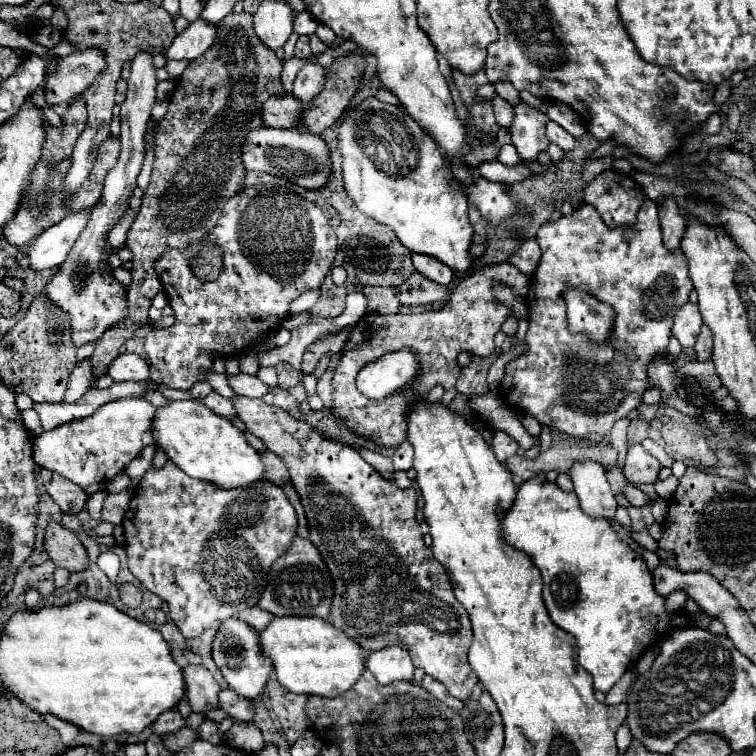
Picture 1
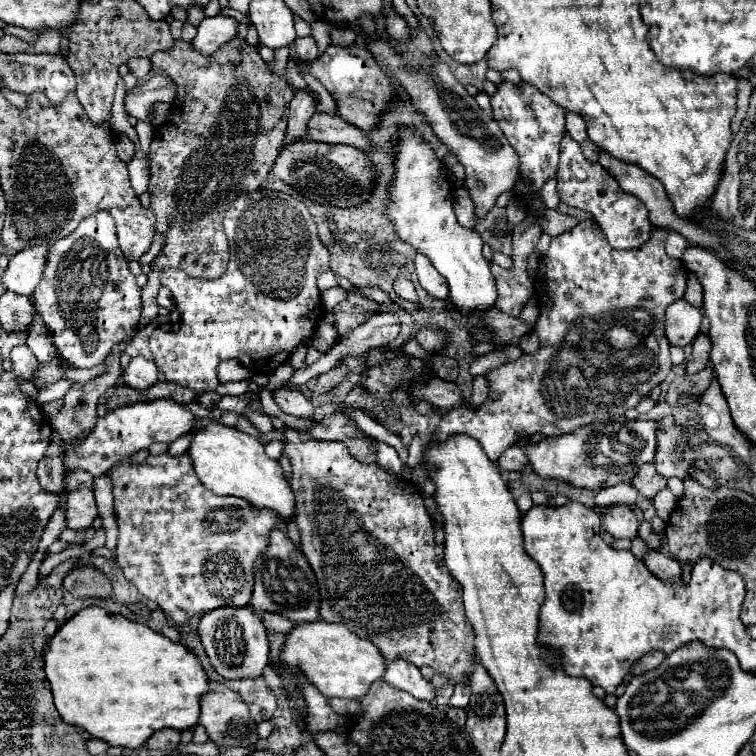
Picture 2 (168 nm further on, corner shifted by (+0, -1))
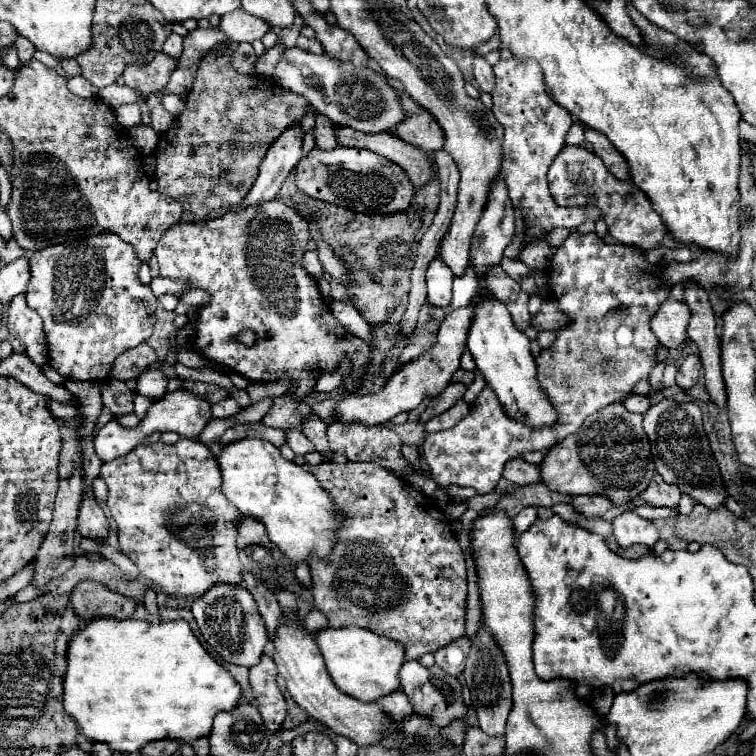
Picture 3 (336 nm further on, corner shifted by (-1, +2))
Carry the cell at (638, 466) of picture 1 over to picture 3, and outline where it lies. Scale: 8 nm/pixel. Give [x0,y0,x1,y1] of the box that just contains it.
[641,475,681,509]

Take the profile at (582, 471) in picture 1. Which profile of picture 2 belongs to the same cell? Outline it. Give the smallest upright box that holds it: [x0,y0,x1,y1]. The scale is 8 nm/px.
[602,504,638,540]

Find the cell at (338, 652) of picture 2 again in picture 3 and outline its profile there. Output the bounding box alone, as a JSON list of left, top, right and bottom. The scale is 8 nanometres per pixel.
[317,627,405,703]

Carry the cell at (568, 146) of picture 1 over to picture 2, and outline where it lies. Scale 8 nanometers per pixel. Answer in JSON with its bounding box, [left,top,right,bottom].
[556,134,652,248]

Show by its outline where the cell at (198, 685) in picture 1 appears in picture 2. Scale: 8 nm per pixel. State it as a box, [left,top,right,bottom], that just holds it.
[200,682,258,746]

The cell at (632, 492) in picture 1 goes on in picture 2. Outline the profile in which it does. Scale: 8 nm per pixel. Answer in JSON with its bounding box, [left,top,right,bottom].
[596,484,638,506]

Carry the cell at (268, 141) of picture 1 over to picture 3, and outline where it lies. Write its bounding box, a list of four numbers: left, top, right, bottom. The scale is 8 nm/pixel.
[295,147,415,215]

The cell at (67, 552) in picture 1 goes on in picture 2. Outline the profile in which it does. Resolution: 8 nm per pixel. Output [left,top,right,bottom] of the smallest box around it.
[64,564,110,598]

